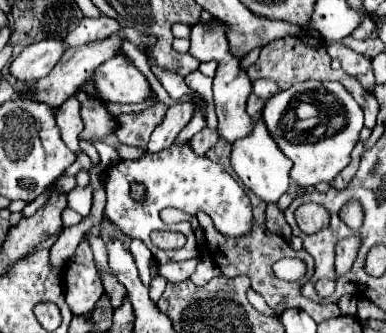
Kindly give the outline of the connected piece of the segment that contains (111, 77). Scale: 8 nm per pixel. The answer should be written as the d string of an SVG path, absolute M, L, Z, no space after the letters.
M115 55L93 75L95 95L107 103L143 103L149 97L149 79L135 69L127 55Z

